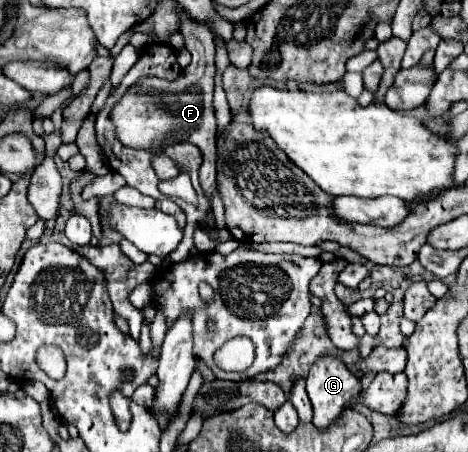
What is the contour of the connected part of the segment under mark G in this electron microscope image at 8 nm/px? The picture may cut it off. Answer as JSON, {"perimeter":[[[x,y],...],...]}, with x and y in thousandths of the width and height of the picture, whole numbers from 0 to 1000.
{"perimeter":[[[684,792],[679,801],[671,801],[662,810],[658,836],[654,836],[654,867],[662,876],[662,889],[671,898],[671,929],[667,938],[679,951],[697,951],[739,903],[744,889],[752,889],[756,881],[769,876],[774,867],[774,850],[769,841],[739,814],[739,805],[726,792]]]}

